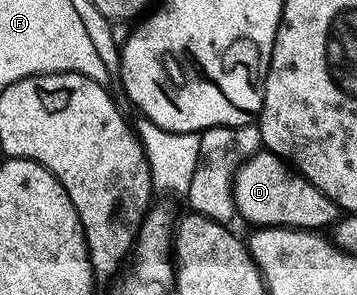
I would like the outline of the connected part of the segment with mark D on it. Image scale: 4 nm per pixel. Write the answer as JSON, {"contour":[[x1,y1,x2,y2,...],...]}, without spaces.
{"contour":[[260,150,240,166,232,186,235,209,250,225,286,226,321,230,323,226,332,227,341,216,339,206,315,185,298,174,284,159,268,150]]}

